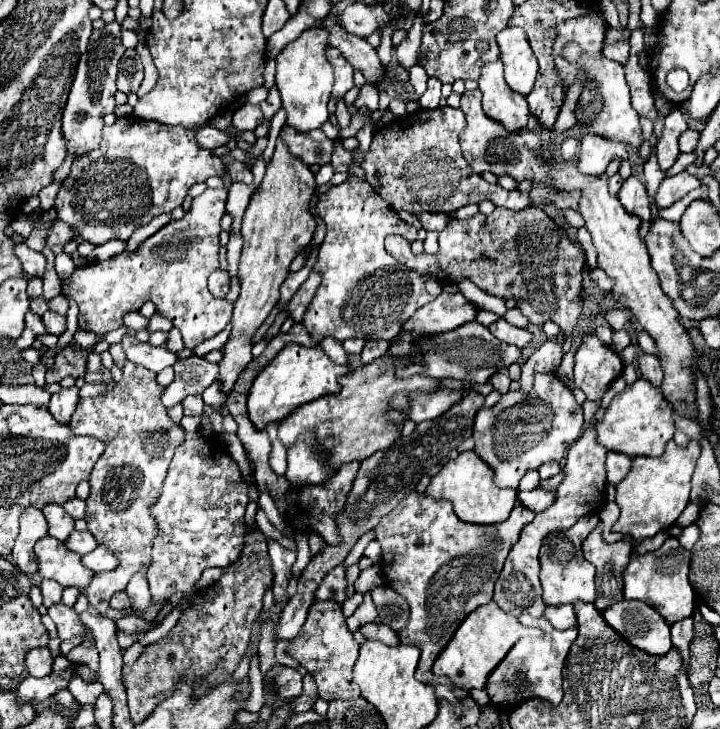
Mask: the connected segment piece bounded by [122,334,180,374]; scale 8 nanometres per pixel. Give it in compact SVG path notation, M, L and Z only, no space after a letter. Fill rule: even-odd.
M130 334L124 336L122 346L124 346L124 352L126 352L126 356L128 356L130 362L148 368L154 374L158 374L166 366L174 366L180 360L180 356L174 354L174 352L170 352L166 346L150 346L150 344L138 342Z

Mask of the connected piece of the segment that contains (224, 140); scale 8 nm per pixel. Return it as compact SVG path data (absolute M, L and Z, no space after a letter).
M202 128L196 136L198 136L198 144L206 150L226 146L232 140L232 136L228 132L222 132L222 130L216 130L216 128Z

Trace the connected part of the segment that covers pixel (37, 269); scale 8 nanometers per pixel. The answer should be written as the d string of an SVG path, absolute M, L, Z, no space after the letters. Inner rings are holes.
M22 242L22 244L16 244L16 246L14 246L14 254L18 256L18 260L20 260L20 264L22 264L22 270L24 270L26 274L38 276L38 278L44 276L46 258L44 258L40 252L30 250L30 248Z

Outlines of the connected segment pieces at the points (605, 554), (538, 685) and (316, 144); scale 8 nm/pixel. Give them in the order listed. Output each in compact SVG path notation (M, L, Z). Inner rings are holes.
M598 524L582 544L584 558L596 566L596 592L598 600L594 602L598 612L624 600L622 596L622 572L630 560L632 544L616 542L606 544L602 540L602 524Z
M578 628L554 630L554 634L540 636L540 638L530 638L530 636L520 638L488 678L486 692L490 700L498 706L508 706L508 708L518 708L524 700L530 700L530 698L542 698L552 704L560 704L562 668L576 636L578 636Z
M284 126L280 130L280 138L288 144L290 152L298 156L304 164L320 166L330 163L332 152L334 152L334 142L326 138L322 130L318 132L294 132L294 128Z

